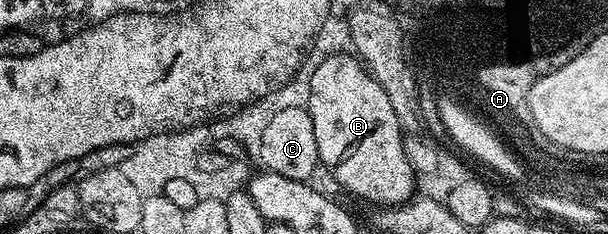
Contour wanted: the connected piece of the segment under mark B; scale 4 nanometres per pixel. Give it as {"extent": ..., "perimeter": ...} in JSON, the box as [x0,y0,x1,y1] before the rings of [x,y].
{"extent":[306,53,417,205],"perimeter":[[[347,53],[348,55],[328,55],[321,63],[317,62],[312,67],[310,74],[307,76],[306,83],[308,81],[308,100],[306,100],[306,106],[310,117],[314,121],[314,138],[318,140],[318,153],[320,154],[320,162],[323,170],[328,170],[332,174],[332,179],[340,187],[345,187],[352,195],[357,195],[360,199],[365,199],[368,203],[380,203],[376,205],[399,205],[401,203],[408,202],[413,198],[414,192],[412,191],[416,187],[417,176],[412,170],[410,161],[406,157],[404,152],[404,131],[400,128],[400,122],[398,117],[394,113],[394,108],[390,106],[390,101],[386,97],[386,93],[382,89],[382,85],[378,85],[378,81],[368,72],[368,68],[360,62],[359,58],[355,54]]]}

